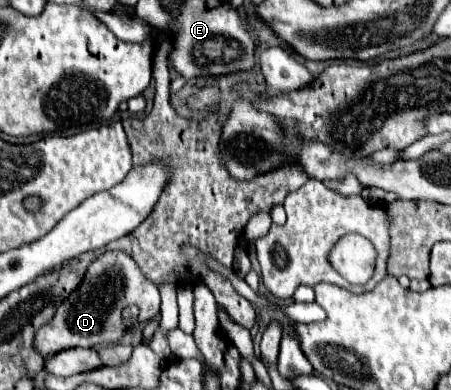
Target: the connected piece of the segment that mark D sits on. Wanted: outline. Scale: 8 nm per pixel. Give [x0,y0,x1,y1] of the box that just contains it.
[35,251,159,357]

